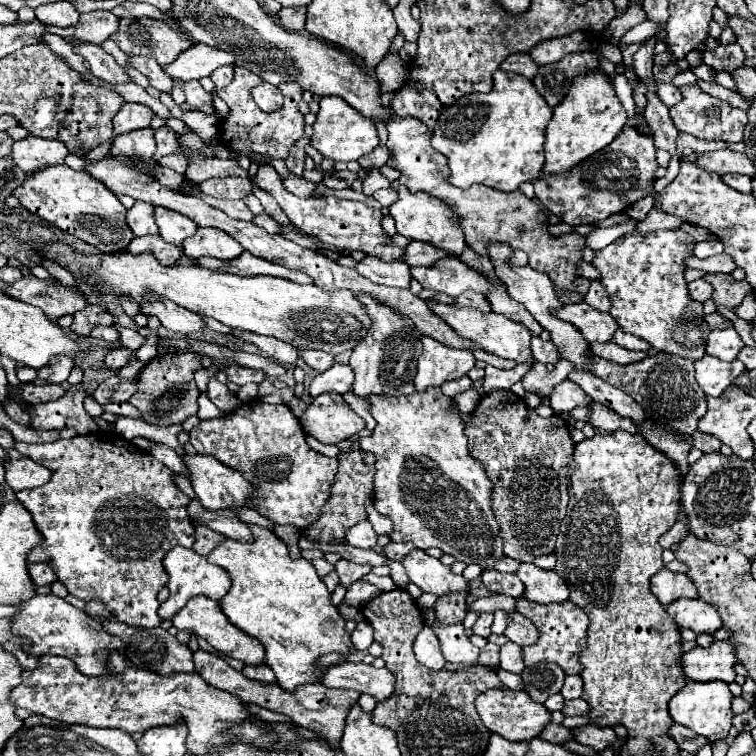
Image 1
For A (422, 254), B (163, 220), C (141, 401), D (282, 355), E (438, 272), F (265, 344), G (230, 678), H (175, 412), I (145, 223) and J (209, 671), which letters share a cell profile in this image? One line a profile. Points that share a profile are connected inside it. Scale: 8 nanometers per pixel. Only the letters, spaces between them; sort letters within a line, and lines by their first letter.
A
B
C H
D F
E
G J
I

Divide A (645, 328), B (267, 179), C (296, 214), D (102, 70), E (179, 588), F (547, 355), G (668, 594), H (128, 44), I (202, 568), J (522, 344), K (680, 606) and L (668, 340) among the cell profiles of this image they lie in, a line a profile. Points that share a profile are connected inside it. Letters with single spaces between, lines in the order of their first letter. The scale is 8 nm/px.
A L
B C
D
E I
F
G
H
J
K

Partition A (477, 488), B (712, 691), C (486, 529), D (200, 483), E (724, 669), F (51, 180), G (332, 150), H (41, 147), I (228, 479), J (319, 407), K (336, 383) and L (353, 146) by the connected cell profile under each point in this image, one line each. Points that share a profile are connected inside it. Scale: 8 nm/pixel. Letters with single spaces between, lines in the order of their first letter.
A C
B
D I
E
F
G L
H
J
K

